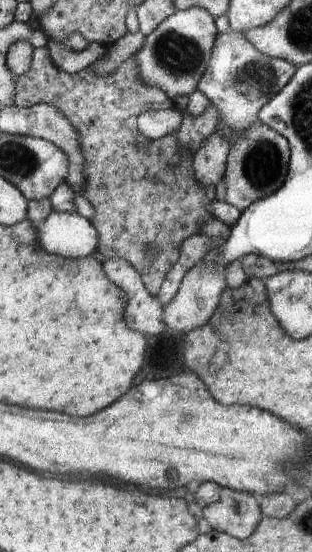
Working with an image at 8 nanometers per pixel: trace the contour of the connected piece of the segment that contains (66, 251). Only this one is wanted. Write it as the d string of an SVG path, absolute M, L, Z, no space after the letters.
M55 212L40 223L33 223L37 230L39 246L47 254L61 258L78 259L99 240L99 234L90 220L76 212Z

